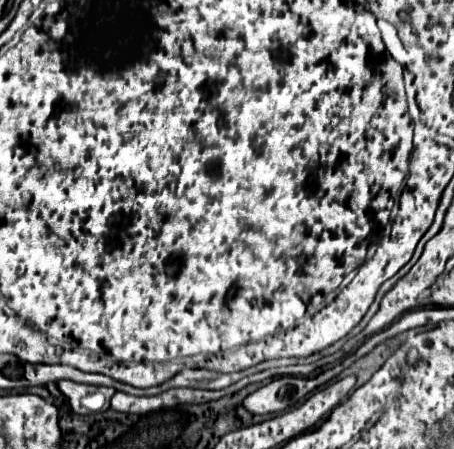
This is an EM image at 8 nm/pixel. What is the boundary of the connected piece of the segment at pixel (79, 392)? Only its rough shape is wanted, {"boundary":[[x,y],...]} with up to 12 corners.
{"boundary":[[62,379],[58,389],[68,397],[74,413],[78,413],[80,399],[86,393],[102,391],[106,399],[116,389],[94,387]]}

